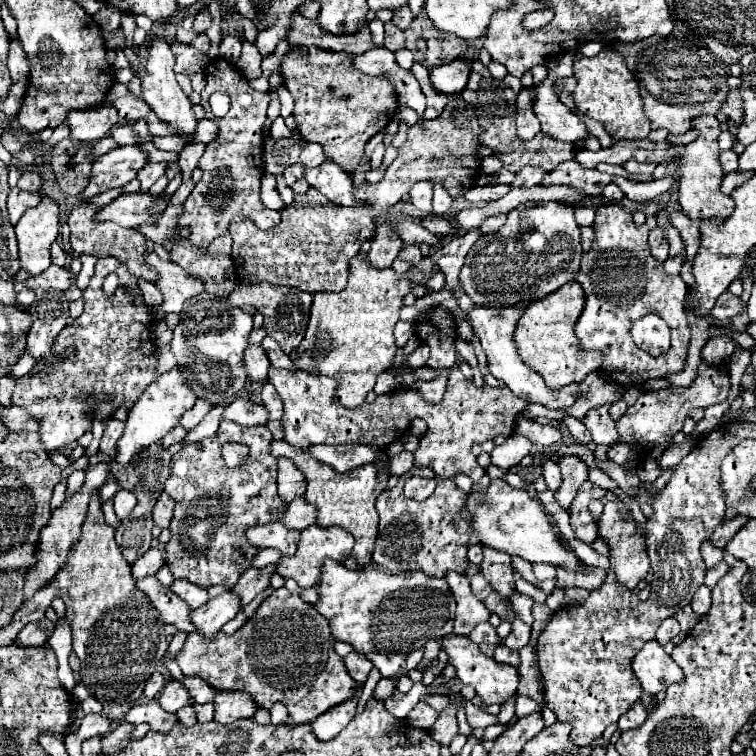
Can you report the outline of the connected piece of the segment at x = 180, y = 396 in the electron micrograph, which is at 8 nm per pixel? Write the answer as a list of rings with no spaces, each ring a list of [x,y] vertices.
[[[178,365],[160,375],[146,391],[144,395],[136,401],[136,405],[132,407],[128,419],[126,419],[126,429],[122,439],[118,441],[118,455],[116,455],[116,463],[118,465],[128,465],[128,461],[140,453],[142,449],[146,449],[148,445],[152,445],[154,441],[160,441],[178,421],[180,417],[194,405],[196,401],[196,393],[190,389],[190,385],[186,383],[186,379],[180,375]]]

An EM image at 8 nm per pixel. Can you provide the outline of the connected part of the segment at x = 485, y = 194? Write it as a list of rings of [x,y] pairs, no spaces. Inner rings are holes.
[[[496,185],[496,187],[474,187],[470,191],[466,191],[464,199],[468,203],[480,203],[480,201],[498,201],[500,197],[504,197],[510,191],[508,185]]]

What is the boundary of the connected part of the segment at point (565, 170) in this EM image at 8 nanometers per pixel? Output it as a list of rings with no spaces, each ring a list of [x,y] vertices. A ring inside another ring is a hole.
[[[576,159],[562,161],[554,171],[546,173],[542,185],[568,185],[586,197],[600,197],[602,189],[612,181],[612,175],[582,167]]]

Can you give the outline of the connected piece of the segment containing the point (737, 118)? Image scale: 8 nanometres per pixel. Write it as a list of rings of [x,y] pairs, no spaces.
[[[730,77],[728,85],[730,85],[730,97],[728,97],[722,113],[728,115],[734,123],[740,125],[742,119],[744,119],[744,101],[742,101],[742,95],[740,95],[742,79],[740,77]]]

